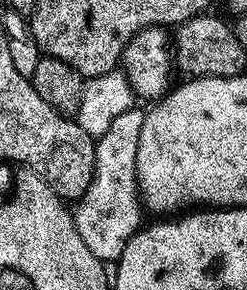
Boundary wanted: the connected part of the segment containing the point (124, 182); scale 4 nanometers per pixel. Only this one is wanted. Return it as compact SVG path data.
M141 108L129 109L108 127L104 135L97 138L92 183L72 209L77 236L87 244L88 251L104 263L116 263L128 241L140 231L144 223L138 196L136 152L145 117Z

